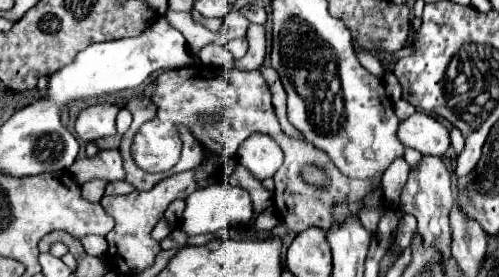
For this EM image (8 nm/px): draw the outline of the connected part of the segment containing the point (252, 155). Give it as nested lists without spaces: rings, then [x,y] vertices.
[[[252,134],[248,140],[244,140],[236,154],[238,162],[256,176],[256,180],[272,178],[274,172],[282,166],[284,154],[278,148],[278,144],[264,136],[264,134]]]

